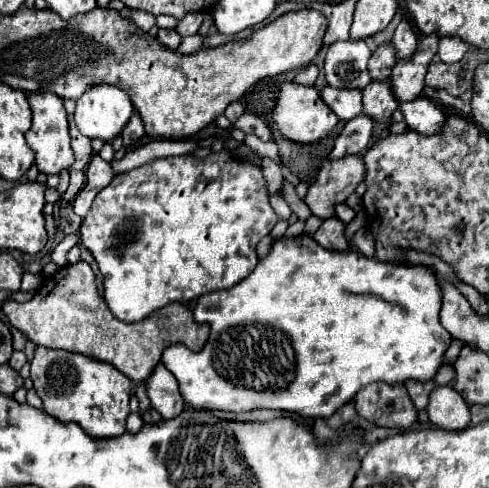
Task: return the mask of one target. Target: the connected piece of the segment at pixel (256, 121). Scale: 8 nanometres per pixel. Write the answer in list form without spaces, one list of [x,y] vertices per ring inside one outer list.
[[[245,112],[243,116],[239,116],[239,120],[233,124],[233,128],[243,130],[245,134],[255,134],[255,136],[259,136],[261,140],[273,140],[269,126],[267,126],[259,116],[249,114],[249,112]]]

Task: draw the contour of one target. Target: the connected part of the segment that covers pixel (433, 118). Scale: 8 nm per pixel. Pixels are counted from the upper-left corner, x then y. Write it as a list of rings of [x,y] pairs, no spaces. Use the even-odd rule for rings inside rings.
[[[417,98],[415,102],[407,102],[407,106],[399,106],[409,128],[433,136],[439,134],[447,122],[447,116],[427,98]]]

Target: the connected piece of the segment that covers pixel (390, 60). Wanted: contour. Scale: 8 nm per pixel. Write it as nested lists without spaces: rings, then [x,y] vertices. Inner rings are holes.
[[[383,44],[369,58],[367,70],[369,70],[371,80],[381,82],[381,80],[389,78],[393,66],[395,66],[395,50],[391,50],[391,44]]]

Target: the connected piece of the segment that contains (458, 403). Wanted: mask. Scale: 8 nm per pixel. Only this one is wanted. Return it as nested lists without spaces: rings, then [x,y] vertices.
[[[441,386],[439,390],[433,390],[427,410],[429,420],[441,430],[465,430],[471,420],[469,406],[451,386]]]

